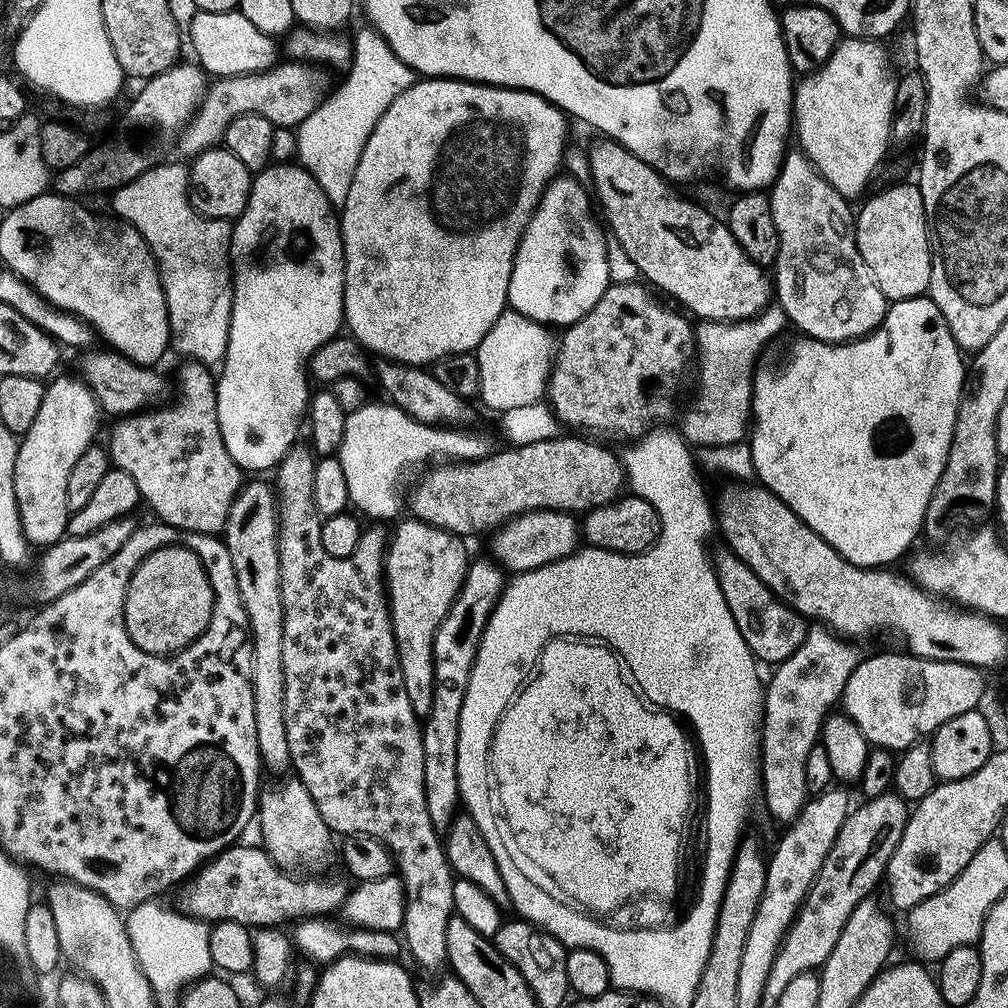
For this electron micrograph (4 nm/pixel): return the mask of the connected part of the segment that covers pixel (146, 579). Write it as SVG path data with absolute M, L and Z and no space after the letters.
M164 545L142 560L131 575L124 599L124 625L131 641L146 653L173 655L188 647L208 628L215 596L201 559L184 545Z

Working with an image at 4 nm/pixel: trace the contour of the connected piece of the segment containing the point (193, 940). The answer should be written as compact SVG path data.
M148 901L131 909L125 917L127 936L134 946L134 954L140 963L140 969L152 984L157 997L179 997L197 980L203 980L213 971L210 958L209 925L196 920L177 909L170 910L157 901Z

